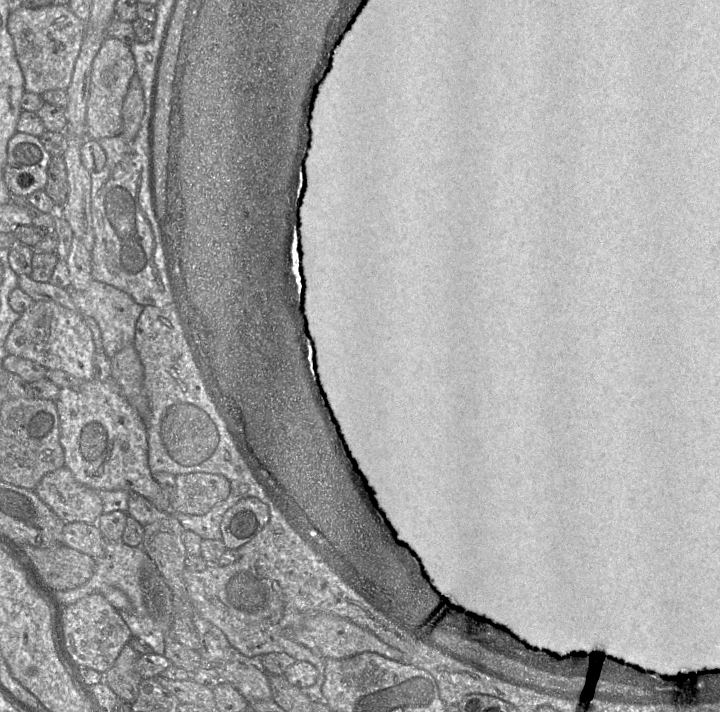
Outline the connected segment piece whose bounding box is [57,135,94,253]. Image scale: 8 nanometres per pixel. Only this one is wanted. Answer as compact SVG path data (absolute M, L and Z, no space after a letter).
M65 135L63 159L66 166L68 194L65 204L57 215L64 218L73 233L91 253L94 246L94 232L91 222L90 173L82 165L80 149L84 138L76 135Z

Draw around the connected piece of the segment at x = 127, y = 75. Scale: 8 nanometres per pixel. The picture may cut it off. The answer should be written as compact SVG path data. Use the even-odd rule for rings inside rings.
M106 37L93 59L89 95L86 104L87 135L90 139L113 137L123 127L122 106L136 65L129 46L116 38Z

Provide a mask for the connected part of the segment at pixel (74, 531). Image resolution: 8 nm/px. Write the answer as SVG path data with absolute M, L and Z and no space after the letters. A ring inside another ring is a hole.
M84 522L66 523L62 534L61 544L99 559L105 554L107 541L96 524Z

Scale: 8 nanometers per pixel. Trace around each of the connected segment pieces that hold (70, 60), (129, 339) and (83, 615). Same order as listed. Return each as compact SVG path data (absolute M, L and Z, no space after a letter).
M49 4L37 9L21 6L10 12L7 29L13 39L25 91L41 95L48 90L66 90L84 38L85 22L67 5Z
M91 280L86 290L77 291L71 287L65 290L67 290L78 312L83 317L92 317L96 321L100 329L104 353L109 358L133 344L136 322L144 306L137 304L127 293L94 280Z
M93 593L64 606L60 618L64 646L79 667L88 667L105 674L115 663L132 634L119 612L101 593Z

